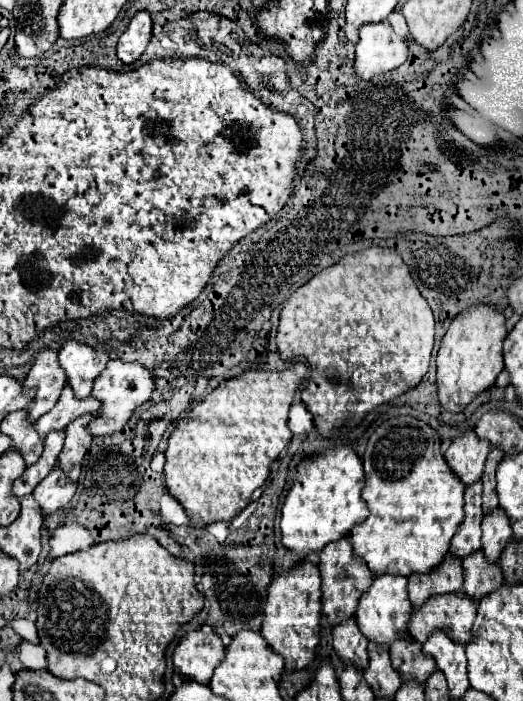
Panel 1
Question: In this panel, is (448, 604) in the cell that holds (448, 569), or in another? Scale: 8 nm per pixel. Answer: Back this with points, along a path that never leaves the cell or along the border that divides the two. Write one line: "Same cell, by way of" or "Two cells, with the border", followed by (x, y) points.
Two cells, with the border (413, 608), (421, 607), (427, 600), (433, 598), (434, 595), (453, 594), (453, 592), (461, 590)

